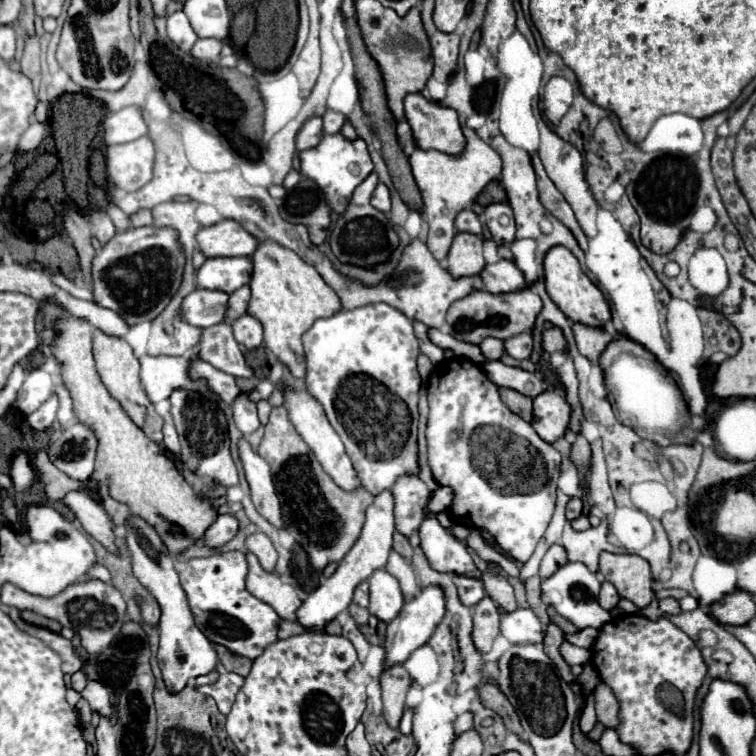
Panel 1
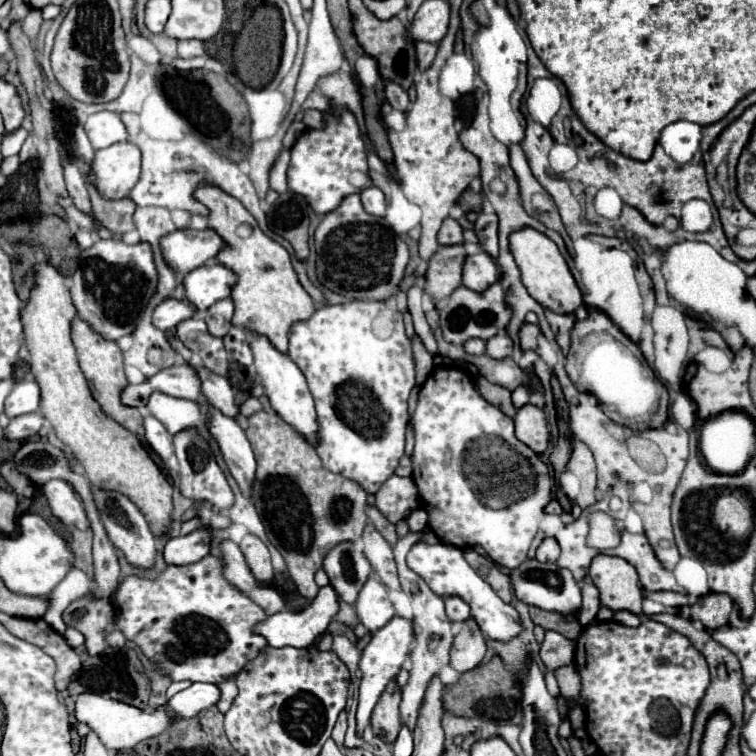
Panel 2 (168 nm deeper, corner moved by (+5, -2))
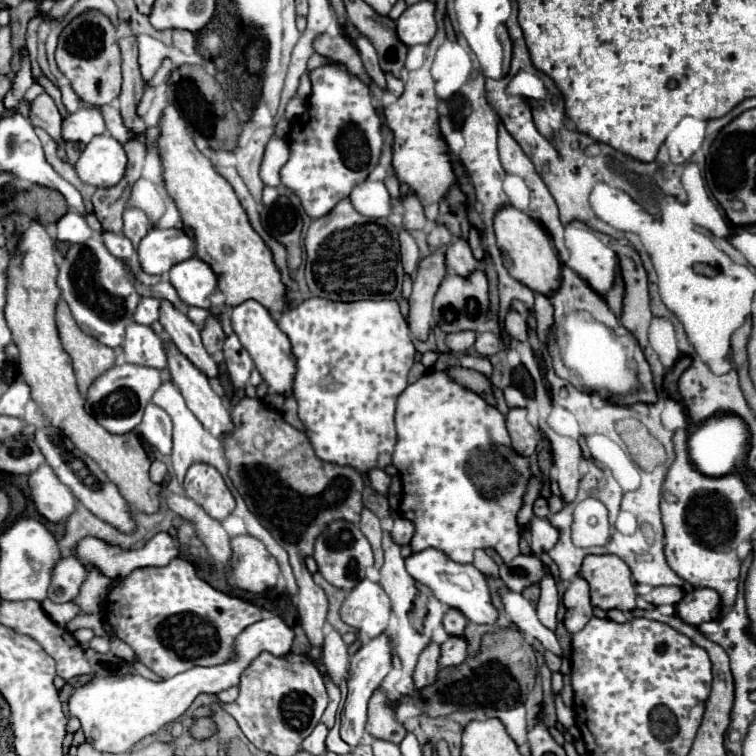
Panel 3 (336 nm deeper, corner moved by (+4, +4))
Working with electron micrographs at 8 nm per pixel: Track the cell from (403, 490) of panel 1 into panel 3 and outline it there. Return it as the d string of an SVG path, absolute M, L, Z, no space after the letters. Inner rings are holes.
M370 469L370 471L368 471L368 477L370 477L370 485L372 485L378 493L382 493L382 495L388 493L390 477L388 477L382 469Z

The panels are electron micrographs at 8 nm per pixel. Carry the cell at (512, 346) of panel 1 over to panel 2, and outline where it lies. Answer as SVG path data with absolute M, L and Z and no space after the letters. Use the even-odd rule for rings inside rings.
M501 331L499 335L487 341L487 355L491 355L493 359L505 359L511 357L511 353L513 353L513 341L507 335L507 331Z

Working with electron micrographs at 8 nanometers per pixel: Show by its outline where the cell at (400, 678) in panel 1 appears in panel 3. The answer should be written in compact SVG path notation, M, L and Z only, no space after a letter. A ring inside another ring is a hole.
M376 689L368 703L368 723L366 731L378 739L386 739L390 743L400 743L406 735L406 729L402 723L396 721L394 709L390 705L390 699L384 691Z

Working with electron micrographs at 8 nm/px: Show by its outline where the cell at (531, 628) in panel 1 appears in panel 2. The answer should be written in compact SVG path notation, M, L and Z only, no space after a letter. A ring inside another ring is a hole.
M417 541L415 547L411 547L407 555L407 565L425 579L425 583L437 593L437 595L459 595L465 599L471 607L471 617L479 623L485 637L495 641L511 641L521 633L521 617L517 609L509 603L503 603L499 595L471 569L471 565L463 559L463 549L457 549L447 543L429 545L423 541Z

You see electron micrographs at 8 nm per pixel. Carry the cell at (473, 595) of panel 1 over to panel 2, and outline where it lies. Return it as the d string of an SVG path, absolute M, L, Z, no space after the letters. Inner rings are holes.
M457 595L445 597L445 609L451 621L465 621L471 615L471 607L467 607L467 603L463 603L463 599L459 599Z

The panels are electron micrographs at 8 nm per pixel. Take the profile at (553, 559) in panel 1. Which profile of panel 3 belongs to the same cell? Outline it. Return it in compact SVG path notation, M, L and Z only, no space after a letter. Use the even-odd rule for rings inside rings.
M532 517L530 537L532 537L532 553L534 555L546 553L558 543L558 531L546 519L540 519L540 517Z

